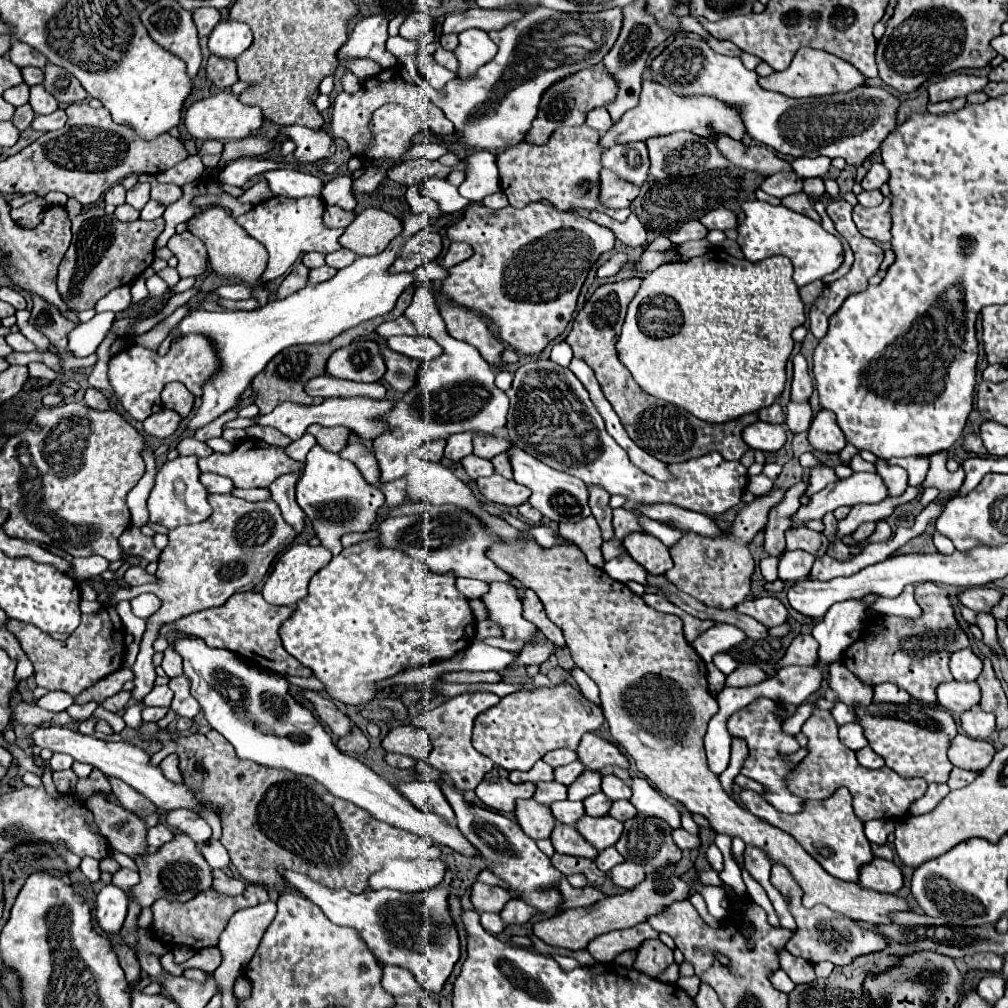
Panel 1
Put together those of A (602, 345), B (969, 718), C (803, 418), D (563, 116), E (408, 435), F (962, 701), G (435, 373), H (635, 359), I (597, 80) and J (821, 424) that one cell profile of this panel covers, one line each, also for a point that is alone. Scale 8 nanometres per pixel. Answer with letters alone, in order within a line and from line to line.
A
B
C
D I
E G
F
H
J

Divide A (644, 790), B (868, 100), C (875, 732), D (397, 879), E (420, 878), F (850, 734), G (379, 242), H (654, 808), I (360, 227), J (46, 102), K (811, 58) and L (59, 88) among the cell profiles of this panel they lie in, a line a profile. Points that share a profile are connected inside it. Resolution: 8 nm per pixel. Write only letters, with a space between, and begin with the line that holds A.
A H
B
C
D E
F
G I
J
K
L

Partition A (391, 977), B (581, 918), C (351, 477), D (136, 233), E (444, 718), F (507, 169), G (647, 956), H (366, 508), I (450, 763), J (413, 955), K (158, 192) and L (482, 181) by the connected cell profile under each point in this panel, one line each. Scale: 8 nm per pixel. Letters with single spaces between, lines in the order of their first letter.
A
B
C H
D
E I
F
G
J
K
L

